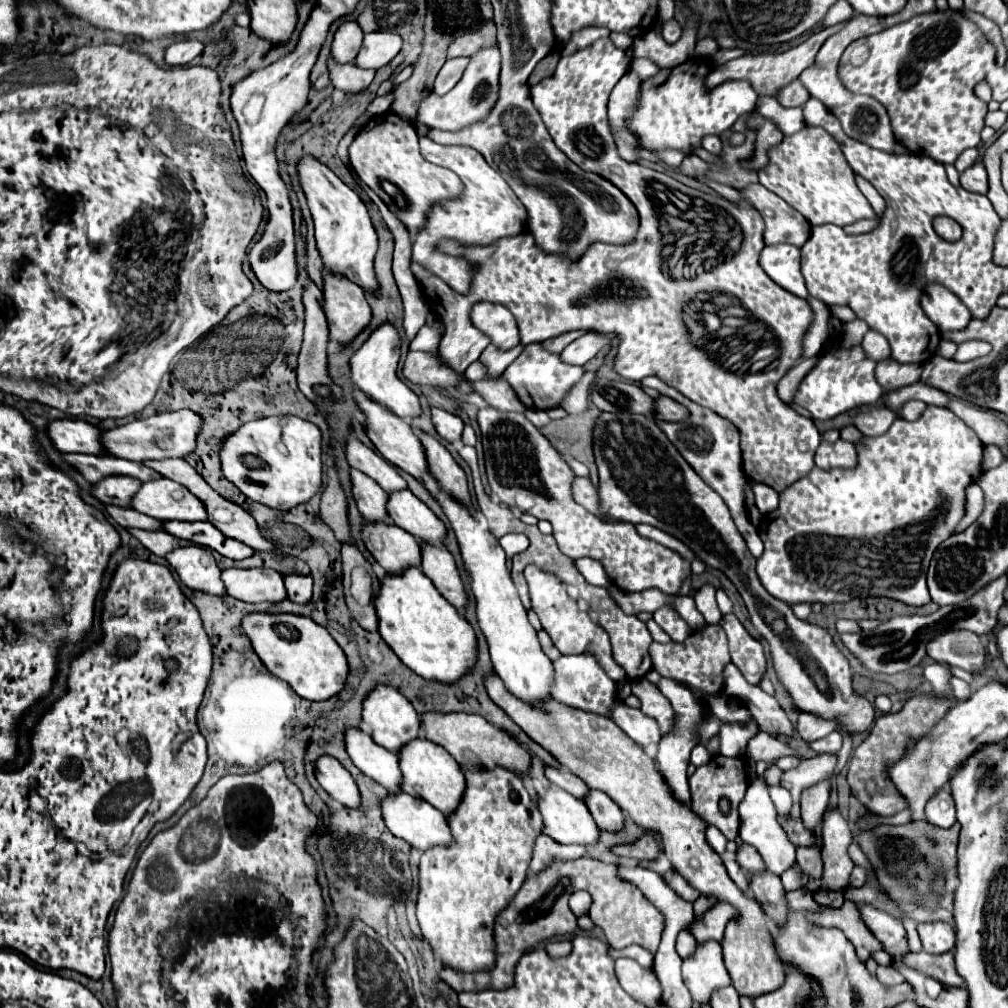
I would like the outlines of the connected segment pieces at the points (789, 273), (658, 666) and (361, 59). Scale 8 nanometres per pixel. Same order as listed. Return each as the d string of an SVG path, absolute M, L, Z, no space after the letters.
M777 244L777 246L765 246L759 258L761 268L765 274L777 282L781 288L789 290L791 294L797 294L799 298L809 298L809 292L805 288L805 280L799 270L799 248L791 244Z
M720 624L709 625L705 630L693 632L685 642L671 642L671 644L659 644L653 642L649 648L653 670L657 670L661 676L685 682L691 692L703 700L703 694L717 694L723 688L723 666L731 661L728 639Z
M395 32L365 34L365 40L355 64L359 68L373 68L373 70L383 68L401 52L401 46L403 46L403 38Z

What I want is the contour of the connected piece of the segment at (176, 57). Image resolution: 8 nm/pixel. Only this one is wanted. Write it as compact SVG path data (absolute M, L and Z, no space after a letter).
M183 40L183 42L175 42L167 48L165 52L165 62L169 66L185 66L189 64L193 58L197 58L203 52L203 44L199 40Z

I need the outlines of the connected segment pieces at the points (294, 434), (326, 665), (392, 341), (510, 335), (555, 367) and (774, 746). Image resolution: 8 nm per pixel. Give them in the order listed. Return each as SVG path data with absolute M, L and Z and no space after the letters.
M269 416L243 424L221 446L221 466L227 480L231 480L247 498L275 510L291 510L309 502L323 486L321 464L321 430L297 416Z
M249 614L243 618L243 630L269 672L285 680L301 698L321 702L337 696L345 688L349 676L345 652L333 642L331 634L311 618L295 614Z
M381 324L369 340L353 354L351 358L351 380L353 384L369 394L375 402L381 402L387 410L397 414L403 420L413 420L421 414L421 404L417 394L397 378L397 362L399 362L399 334L391 324Z
M477 302L471 310L471 322L481 332L485 332L499 350L513 348L515 344L519 344L519 332L517 332L515 318L501 304Z
M526 346L521 356L501 374L501 378L505 378L511 384L511 388L515 390L517 398L521 400L525 408L551 410L551 408L561 406L565 394L571 390L571 386L575 386L581 380L583 374L585 374L583 366L565 364L559 354L551 354L551 352L536 354L536 351L528 351L528 346Z
M762 731L757 732L747 744L746 755L755 762L773 762L773 760L777 760L781 756L787 756L787 754L797 756L801 760L815 756L815 752L809 746L803 748L803 744L801 744L801 752L795 752L785 742L781 742L781 740L777 740L777 738L773 738L773 736L769 736Z

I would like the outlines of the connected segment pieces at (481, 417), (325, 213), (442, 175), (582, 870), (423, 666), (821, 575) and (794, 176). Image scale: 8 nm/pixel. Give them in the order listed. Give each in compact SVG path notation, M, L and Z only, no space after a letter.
M483 408L477 414L485 466L491 492L507 506L517 506L521 512L529 512L539 520L553 524L553 536L565 556L571 558L595 558L599 560L613 584L625 592L641 592L647 588L659 588L667 594L677 594L683 580L691 576L691 564L675 550L665 548L649 538L637 534L629 522L609 524L587 512L573 500L575 472L563 460L563 456L551 446L551 442L535 428L521 412L499 412Z
M309 156L299 160L299 180L313 214L317 248L321 252L327 272L349 278L351 282L361 286L365 292L377 292L379 290L379 282L375 274L377 232L371 224L369 212L363 200L325 164Z
M393 112L371 118L369 124L359 130L349 146L349 160L361 180L387 204L389 210L395 212L411 236L423 230L433 204L459 198L463 190L457 174L447 168L439 168L421 156L415 126L407 120L397 118Z
M577 858L569 862L553 862L549 870L541 874L533 874L525 880L517 896L511 904L497 916L495 926L495 940L497 940L497 966L491 972L477 972L477 974L463 974L449 968L441 970L441 978L455 990L455 992L481 992L481 990L505 990L513 984L515 968L521 956L537 946L539 942L547 940L549 936L563 936L573 934L577 926L577 916L569 908L569 896L577 890L587 890L593 904L588 916L603 928L607 942L611 948L621 950L629 944L639 944L647 948L651 954L657 952L661 940L661 912L641 894L641 890L617 876L615 864L603 864L593 858Z
M405 570L401 576L389 574L381 580L375 608L379 616L379 634L399 660L421 678L453 684L475 668L479 650L471 624L459 616L421 570Z
M927 406L927 410L921 414L919 420L907 422L907 420L895 420L893 426L883 434L875 438L865 438L863 444L857 444L859 464L855 470L821 470L813 468L805 478L797 480L789 488L785 488L779 496L779 508L771 514L765 514L759 524L759 534L765 544L763 556L757 560L757 574L765 590L775 596L777 600L783 600L785 604L793 606L799 602L821 602L821 604L833 604L833 602L849 602L853 598L867 598L867 596L885 596L899 602L905 602L909 606L925 606L931 602L925 576L931 562L931 556L935 548L947 540L957 524L961 522L961 516L965 516L965 488L973 484L983 474L983 442L977 438L977 434L965 426L961 418L957 418L951 410L939 408L939 406Z
M805 126L773 146L773 150L769 150L767 168L759 170L759 182L783 198L791 208L799 210L813 226L847 226L861 218L877 218L867 198L857 188L855 172L847 164L841 148L833 142L833 136L821 128Z

